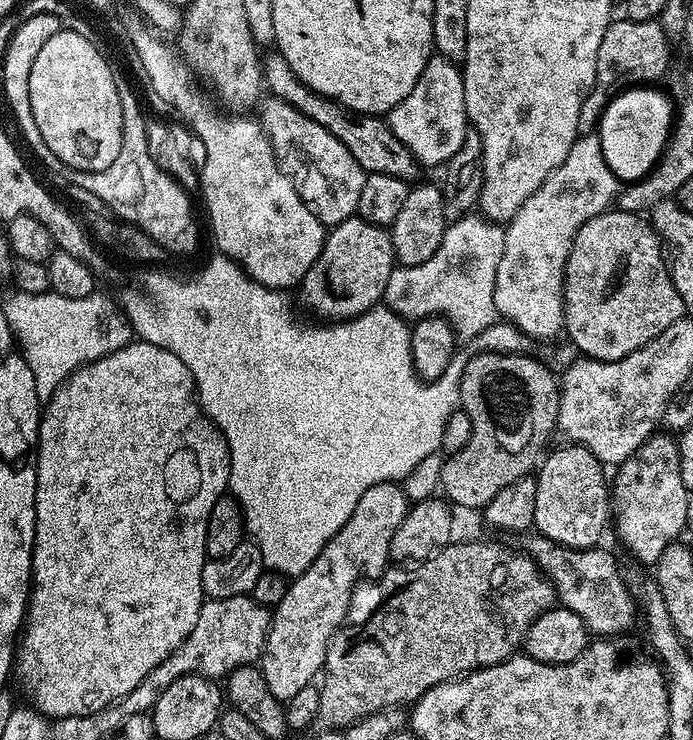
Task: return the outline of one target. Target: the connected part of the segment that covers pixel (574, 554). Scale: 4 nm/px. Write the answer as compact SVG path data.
M532 534L528 540L527 555L532 557L534 563L541 572L551 580L556 587L556 595L559 603L565 608L574 610L582 622L586 622L589 633L600 638L616 638L619 632L624 632L632 623L638 620L638 604L628 593L626 585L620 581L620 568L616 565L616 560L608 552L603 552L603 547L595 548L564 548L561 544L556 544L552 540L547 540L545 536Z

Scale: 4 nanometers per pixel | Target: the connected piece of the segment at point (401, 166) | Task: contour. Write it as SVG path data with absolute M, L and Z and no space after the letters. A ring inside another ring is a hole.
M275 50L269 52L269 56L265 55L262 60L262 84L271 95L282 102L290 102L294 110L302 110L306 118L311 118L314 122L318 122L318 126L330 130L330 134L334 134L334 138L338 138L338 142L342 142L342 146L346 146L346 150L354 154L358 166L362 166L365 173L390 174L394 178L402 178L409 182L417 179L415 176L422 172L422 165L416 161L414 154L410 154L406 146L402 146L402 142L398 142L398 138L394 138L387 122L379 116L365 116L362 112L349 112L335 100L310 90L310 86L306 86L306 82L302 82L302 78L298 78L298 74L290 70L286 58L282 58Z

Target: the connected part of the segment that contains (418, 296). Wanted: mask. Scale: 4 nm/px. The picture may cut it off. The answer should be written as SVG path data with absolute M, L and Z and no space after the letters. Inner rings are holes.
M469 214L451 221L442 234L442 246L422 266L401 264L386 282L383 303L409 322L427 316L444 316L457 337L475 341L482 330L497 323L494 282L498 262L502 262L504 228L483 214Z

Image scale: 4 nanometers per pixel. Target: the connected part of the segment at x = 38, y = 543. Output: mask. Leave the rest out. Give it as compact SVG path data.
M137 339L121 349L114 350L105 356L98 357L96 361L82 365L72 373L59 390L43 405L40 418L40 442L36 450L36 533L34 534L34 546L32 547L32 591L28 597L28 611L26 619L22 625L22 635L18 640L18 647L14 653L14 676L20 679L20 684L24 687L24 692L29 696L31 707L35 708L41 716L45 718L59 718L61 716L81 716L90 714L94 710L102 710L110 702L108 696L112 692L112 687L117 688L117 693L123 694L129 688L138 686L154 666L158 666L165 660L171 652L176 649L182 641L194 630L194 622L198 622L200 607L204 605L206 599L202 590L202 570L204 561L208 556L206 550L206 526L210 518L210 510L214 510L214 502L218 502L220 496L225 495L228 488L228 475L230 474L230 458L228 457L228 443L224 440L219 428L204 415L204 409L200 406L200 401L196 395L196 384L192 380L190 370L178 358L178 354L170 354L162 346L148 344L145 340Z

